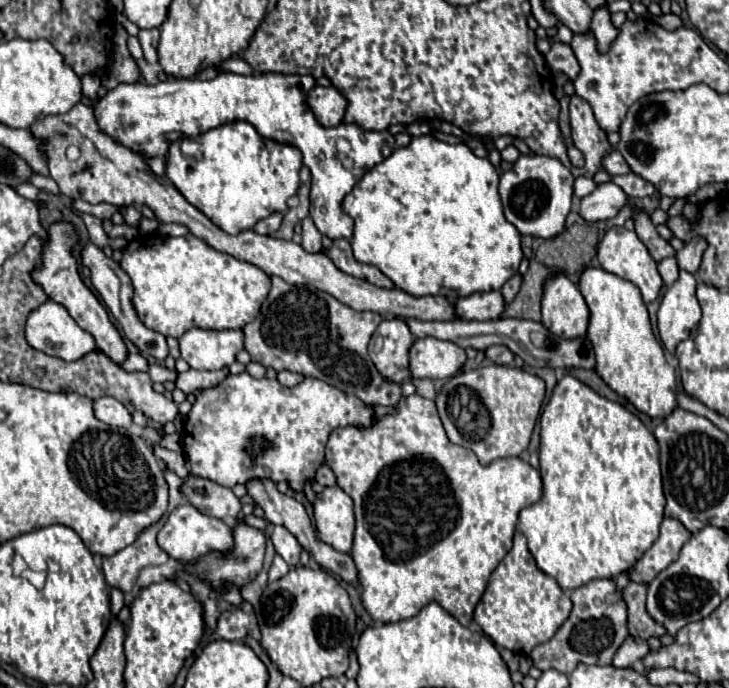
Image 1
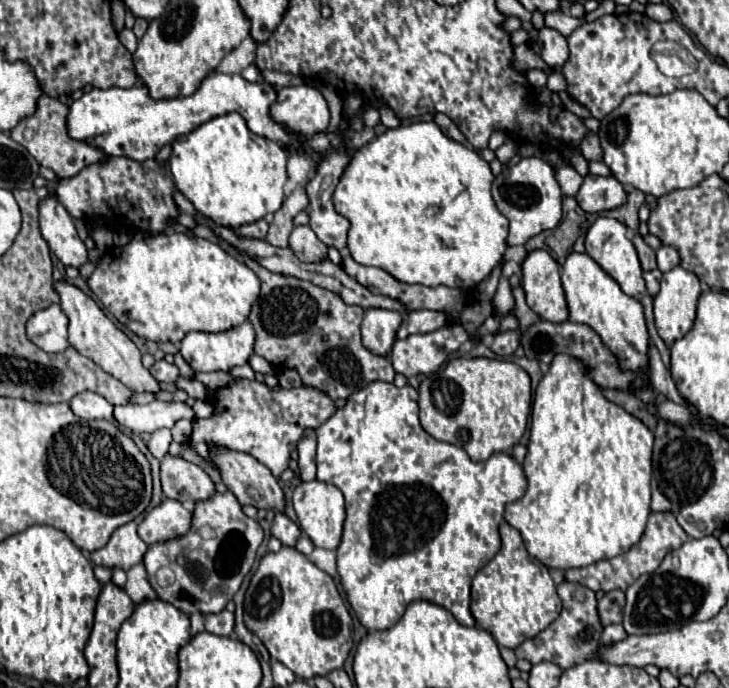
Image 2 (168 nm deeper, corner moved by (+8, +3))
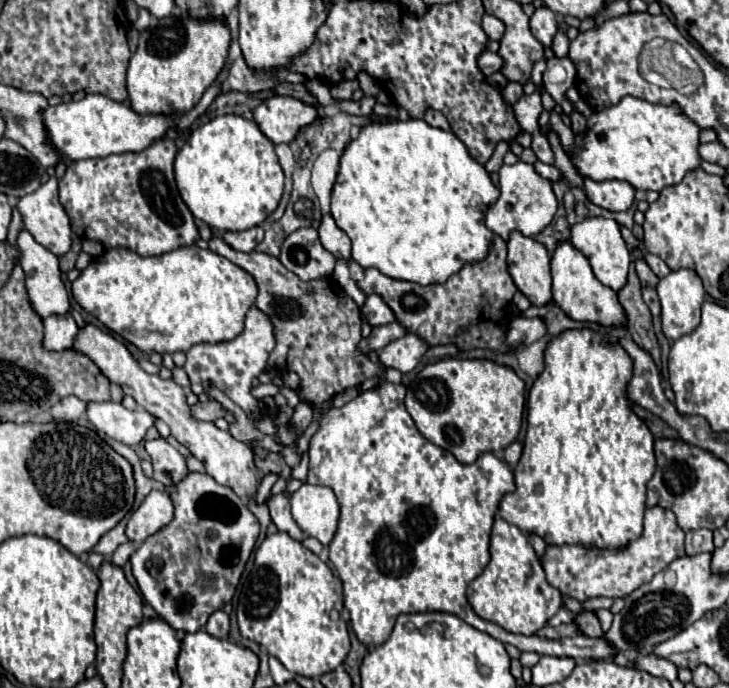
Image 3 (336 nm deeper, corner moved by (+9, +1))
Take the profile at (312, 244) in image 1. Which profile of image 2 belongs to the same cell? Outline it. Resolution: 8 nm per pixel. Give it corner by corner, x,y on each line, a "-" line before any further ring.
297,226
289,236
289,248
301,262
321,262
327,258
327,246
309,226

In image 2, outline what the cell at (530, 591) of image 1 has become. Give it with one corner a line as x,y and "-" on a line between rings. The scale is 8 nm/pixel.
503,522
499,526
501,550
487,562
473,578
471,584
471,612
477,624
491,632
499,646
517,648
523,640
537,636
561,612
561,598
557,596
555,582
547,566
539,566
527,552
521,534

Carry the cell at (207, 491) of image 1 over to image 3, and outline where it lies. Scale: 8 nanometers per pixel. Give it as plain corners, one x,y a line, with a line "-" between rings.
164,438
146,442
146,452
150,454
154,464
152,478
160,482
164,488
176,486
178,482
182,482
182,478
186,478
186,474
190,474
186,458
176,448
172,448

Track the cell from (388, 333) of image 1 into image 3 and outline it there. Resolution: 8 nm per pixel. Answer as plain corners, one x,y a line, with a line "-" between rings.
372,294
366,298
366,304
362,306
364,320
376,328
376,326
386,326
388,322
394,322
394,312
384,304
384,300
378,294

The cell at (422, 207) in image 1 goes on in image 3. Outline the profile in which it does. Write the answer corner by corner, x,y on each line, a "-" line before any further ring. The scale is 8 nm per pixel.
394,120
390,124
374,122
374,124
364,126
360,130
358,138
354,138
344,148
344,154
340,158
338,178
336,178
334,192
332,192
332,218
348,234
348,238
352,240
352,260
358,262
362,268
376,268
376,270
380,270
382,274
386,274
390,278
408,280
408,282
426,286
426,284
442,284
452,274
460,272
462,266
478,264
478,262
482,262
482,258
486,258
486,254
490,252
490,242
494,242
494,232
486,228
484,214
478,210
478,206
480,204
484,204
484,206
494,204
496,198
498,198
498,188
492,184
490,174
486,172
484,166
474,162
474,158
468,154
466,146
456,138
454,132
446,132
446,130
434,128
434,126
426,124
424,120
404,120
404,122
402,120

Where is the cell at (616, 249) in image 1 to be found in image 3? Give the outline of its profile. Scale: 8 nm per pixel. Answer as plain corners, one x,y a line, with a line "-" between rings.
586,218
578,224
572,226
572,246
578,248
588,260
594,270
594,276
604,284
610,286
612,290
622,290
628,282
628,268
630,268
630,250
620,234
620,226
616,220
606,220
606,218

